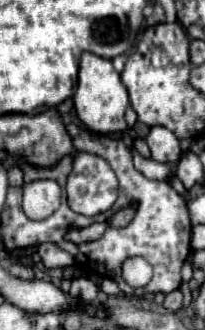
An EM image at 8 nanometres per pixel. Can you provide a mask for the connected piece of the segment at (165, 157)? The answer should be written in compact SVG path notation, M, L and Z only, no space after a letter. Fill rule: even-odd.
M151 127L147 135L151 157L159 163L177 163L181 157L179 139L167 127Z

